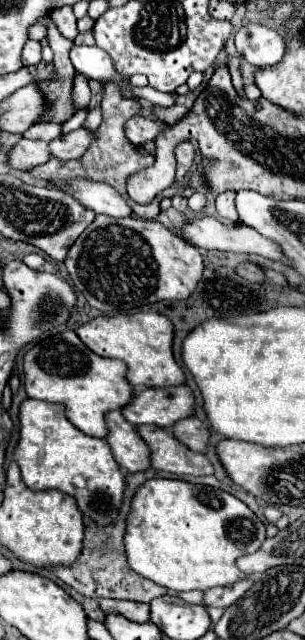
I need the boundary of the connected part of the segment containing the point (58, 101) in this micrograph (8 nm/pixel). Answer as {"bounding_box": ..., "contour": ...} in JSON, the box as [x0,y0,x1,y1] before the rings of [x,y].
{"bounding_box":[41,16,75,120],"contour":[[[45,16],[45,26],[47,26],[47,40],[51,50],[55,52],[53,64],[57,70],[55,80],[41,82],[41,88],[45,96],[49,96],[49,108],[45,112],[43,120],[69,120],[75,114],[75,108],[71,108],[71,86],[73,86],[73,64],[69,60],[69,50],[73,46],[71,40],[63,38],[57,26],[53,24],[51,16]]]}

